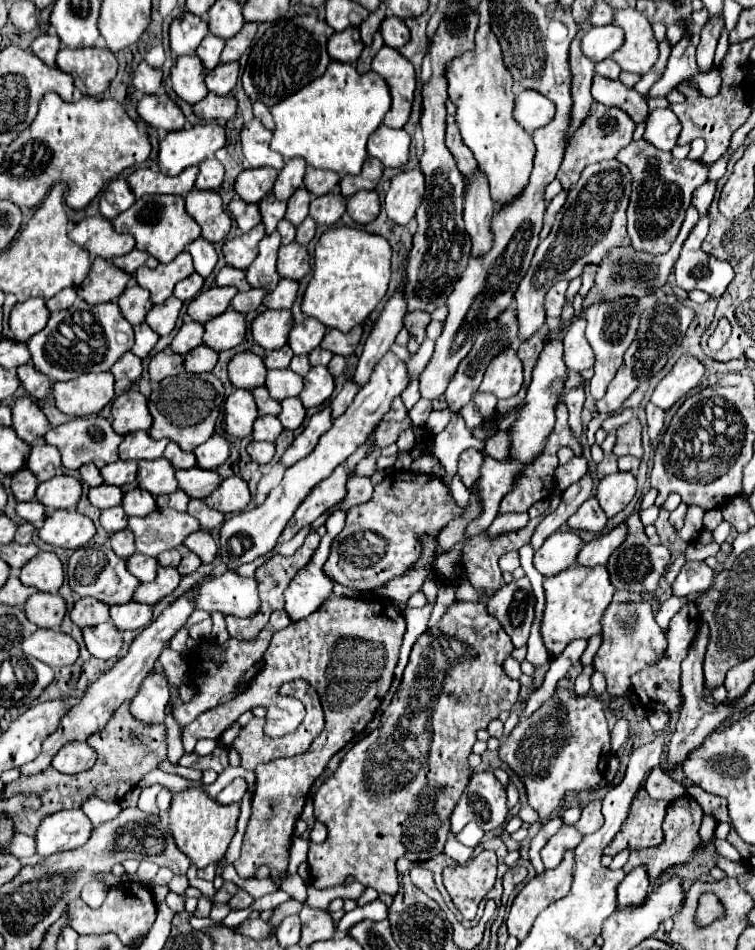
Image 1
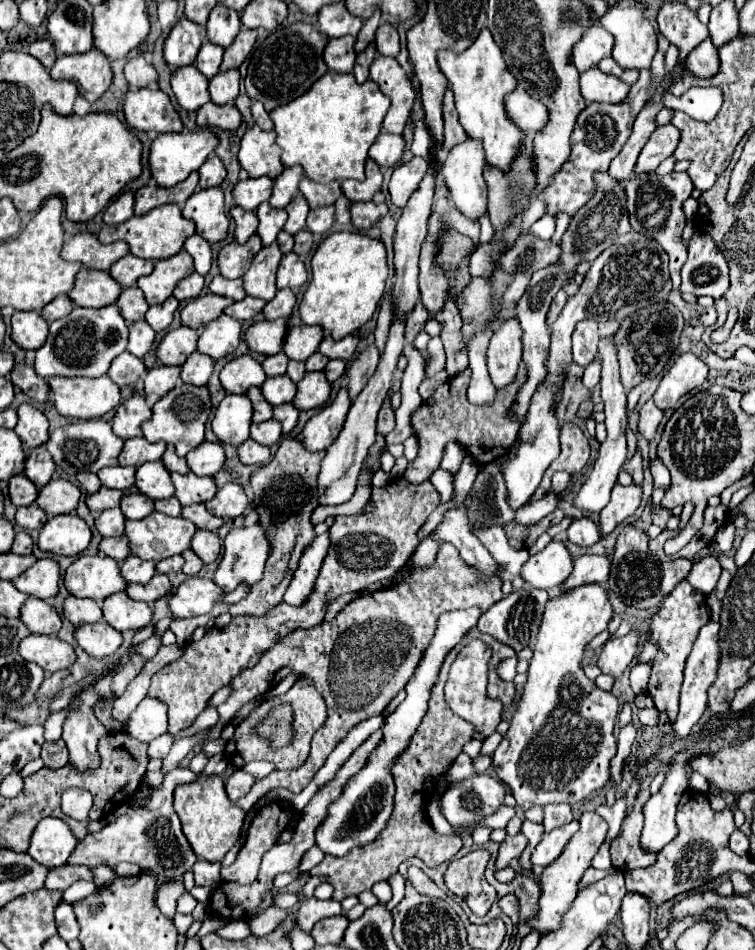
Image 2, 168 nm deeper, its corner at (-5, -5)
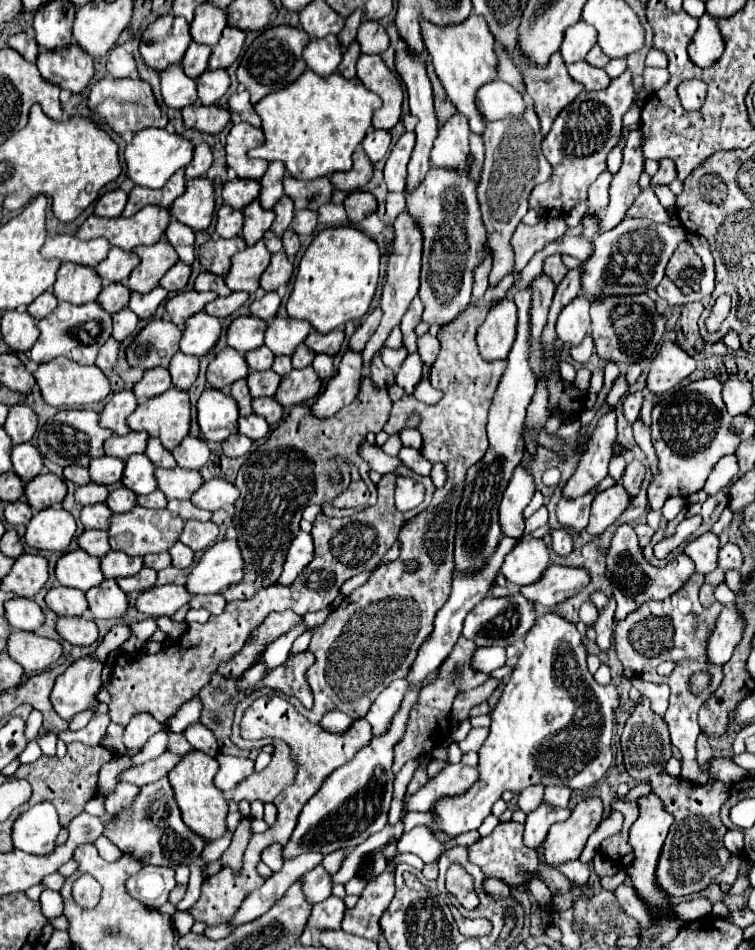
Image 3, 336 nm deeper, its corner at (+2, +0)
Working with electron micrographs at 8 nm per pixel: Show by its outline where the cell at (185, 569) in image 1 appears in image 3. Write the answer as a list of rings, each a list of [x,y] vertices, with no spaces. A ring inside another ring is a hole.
[[[179,541],[169,549],[171,557],[173,557],[173,567],[177,569],[187,569],[193,563],[193,551],[187,545],[181,545]]]

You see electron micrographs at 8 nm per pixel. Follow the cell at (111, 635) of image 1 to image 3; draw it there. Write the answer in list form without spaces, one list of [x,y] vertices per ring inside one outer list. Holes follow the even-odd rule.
[[[59,617],[57,633],[71,645],[89,647],[97,641],[99,629],[91,617]]]

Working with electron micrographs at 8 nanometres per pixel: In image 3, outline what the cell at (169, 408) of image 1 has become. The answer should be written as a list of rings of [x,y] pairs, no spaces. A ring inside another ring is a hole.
[[[169,387],[165,393],[147,399],[127,419],[133,431],[147,431],[151,437],[159,437],[165,449],[177,447],[191,427],[191,401],[189,393],[177,387]]]

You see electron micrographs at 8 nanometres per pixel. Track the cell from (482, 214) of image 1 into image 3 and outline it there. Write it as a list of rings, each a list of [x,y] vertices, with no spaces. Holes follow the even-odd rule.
[[[461,113],[453,115],[439,127],[439,135],[431,151],[431,163],[441,169],[465,171],[469,159],[469,133],[467,119]]]

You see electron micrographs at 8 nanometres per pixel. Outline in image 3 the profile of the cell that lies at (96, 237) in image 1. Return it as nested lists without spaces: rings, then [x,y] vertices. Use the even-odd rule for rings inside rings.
[[[55,235],[45,241],[41,255],[47,259],[59,259],[59,261],[71,261],[77,265],[97,267],[101,259],[109,253],[111,245],[107,239],[93,239],[93,241],[81,241],[75,235]]]

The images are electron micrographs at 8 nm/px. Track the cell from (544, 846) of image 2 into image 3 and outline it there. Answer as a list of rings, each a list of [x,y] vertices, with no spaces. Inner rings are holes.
[[[539,805],[535,811],[531,811],[527,815],[525,835],[523,835],[525,845],[533,847],[533,849],[543,845],[543,841],[547,839],[549,827],[553,823],[569,819],[569,815],[571,815],[569,809],[557,809],[557,807],[549,807],[549,805]]]

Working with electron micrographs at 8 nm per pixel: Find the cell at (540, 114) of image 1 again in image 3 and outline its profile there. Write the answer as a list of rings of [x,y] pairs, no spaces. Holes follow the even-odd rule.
[[[495,79],[487,85],[483,85],[477,93],[477,103],[487,121],[513,119],[513,117],[525,113],[523,95],[513,85],[501,81],[501,79]]]

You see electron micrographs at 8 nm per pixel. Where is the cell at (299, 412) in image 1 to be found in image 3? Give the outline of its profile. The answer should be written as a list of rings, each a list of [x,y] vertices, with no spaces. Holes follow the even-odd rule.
[[[259,397],[259,399],[253,399],[253,409],[257,415],[265,417],[269,425],[275,425],[281,421],[283,417],[283,407],[273,399],[273,397]]]

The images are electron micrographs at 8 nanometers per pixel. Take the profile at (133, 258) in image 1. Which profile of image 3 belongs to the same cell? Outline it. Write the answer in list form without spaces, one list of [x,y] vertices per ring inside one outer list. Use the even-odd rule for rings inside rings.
[[[111,247],[109,255],[97,265],[97,273],[109,283],[127,281],[129,273],[137,267],[137,263],[139,263],[137,255],[121,251],[119,247]]]

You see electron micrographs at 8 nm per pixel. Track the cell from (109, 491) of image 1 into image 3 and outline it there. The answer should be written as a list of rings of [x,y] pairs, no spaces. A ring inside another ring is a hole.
[[[89,483],[75,491],[75,501],[79,505],[93,505],[93,503],[103,503],[107,499],[107,495],[109,495],[109,489],[105,485]]]

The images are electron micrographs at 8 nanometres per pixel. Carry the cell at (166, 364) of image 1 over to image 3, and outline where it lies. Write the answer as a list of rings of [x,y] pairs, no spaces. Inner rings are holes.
[[[153,367],[153,369],[145,371],[145,375],[139,383],[135,383],[133,393],[137,395],[139,401],[145,401],[145,399],[151,399],[155,395],[165,393],[169,387],[171,387],[169,371],[161,369],[161,367]]]

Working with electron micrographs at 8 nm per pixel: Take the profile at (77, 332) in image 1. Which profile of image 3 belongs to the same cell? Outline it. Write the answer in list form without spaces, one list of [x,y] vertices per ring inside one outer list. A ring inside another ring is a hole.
[[[97,301],[85,305],[59,303],[53,313],[37,323],[37,327],[41,335],[29,351],[29,357],[35,363],[49,363],[55,357],[67,357],[79,365],[93,365],[97,359],[97,351],[111,337],[113,315],[109,315]]]

